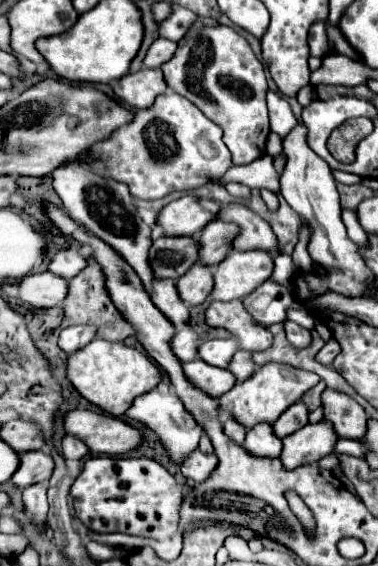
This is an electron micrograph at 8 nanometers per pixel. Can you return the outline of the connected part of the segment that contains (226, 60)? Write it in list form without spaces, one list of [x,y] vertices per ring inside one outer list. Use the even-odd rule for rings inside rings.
[[[199,16],[189,32],[177,42],[177,52],[171,60],[161,64],[161,70],[165,74],[167,86],[193,102],[211,122],[219,124],[223,128],[223,142],[233,154],[233,164],[249,164],[261,156],[265,156],[265,142],[271,134],[269,128],[269,110],[267,110],[267,80],[265,70],[257,56],[253,54],[251,46],[245,38],[241,38],[233,28],[219,24],[213,18]]]

